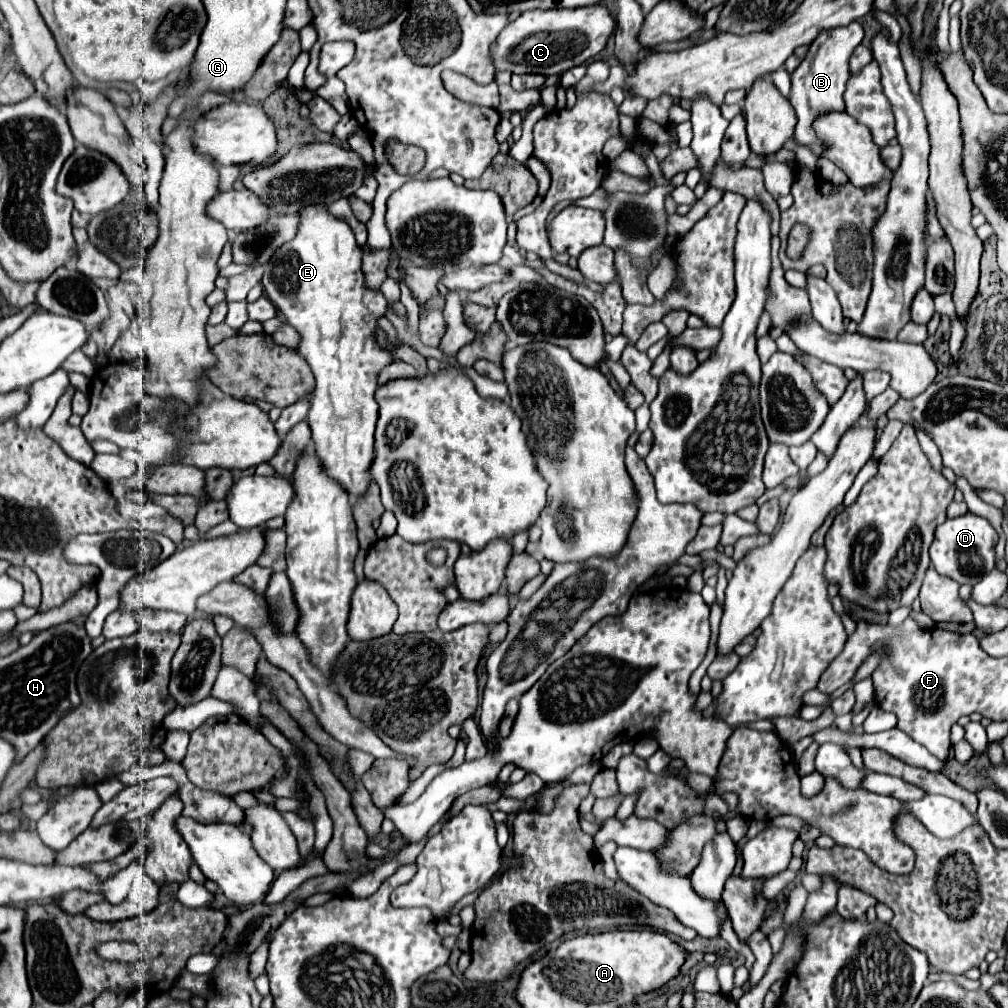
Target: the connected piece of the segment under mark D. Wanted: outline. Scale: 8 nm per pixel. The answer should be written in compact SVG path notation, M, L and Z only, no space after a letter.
M966 512L964 516L946 520L942 526L938 526L934 542L930 546L930 558L932 558L934 568L942 576L948 576L956 580L958 584L974 586L988 572L992 572L994 558L996 558L994 554L996 544L998 544L998 532L992 528L992 524L982 516Z

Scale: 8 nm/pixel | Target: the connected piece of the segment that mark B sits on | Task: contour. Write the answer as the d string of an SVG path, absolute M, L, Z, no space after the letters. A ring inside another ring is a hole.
M850 22L848 26L838 26L834 30L826 30L810 44L806 58L792 72L792 92L790 92L788 100L798 116L794 142L800 146L808 146L816 154L816 158L822 156L824 144L816 138L812 124L818 116L822 116L826 112L834 112L834 110L842 112L846 108L842 94L844 94L846 82L850 78L848 60L850 60L850 54L854 52L854 48L862 42L862 38L864 38L864 30L858 22Z

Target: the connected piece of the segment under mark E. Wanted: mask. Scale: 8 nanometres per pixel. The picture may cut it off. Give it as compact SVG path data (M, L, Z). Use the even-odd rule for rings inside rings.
M308 206L300 212L300 218L302 218L302 226L298 228L298 234L294 240L286 242L284 246L280 246L274 256L270 258L270 262L264 266L264 276L262 276L262 286L264 286L264 292L268 296L268 300L276 306L276 310L282 314L280 318L290 322L296 332L300 334L300 344L298 344L298 354L308 362L314 378L316 378L316 386L314 386L314 396L312 396L312 406L310 406L310 412L308 412L308 424L310 424L310 430L312 430L312 440L314 440L314 446L316 446L316 454L318 458L322 460L326 472L332 474L334 480L338 480L342 484L342 488L346 488L348 494L352 494L352 498L358 498L360 494L366 492L368 484L370 484L370 462L374 458L374 426L376 426L376 420L378 420L378 404L374 400L374 392L378 388L378 374L384 366L388 366L394 358L388 350L384 350L376 336L378 336L378 320L382 316L386 316L386 310L388 310L388 302L384 298L384 294L380 290L368 290L366 288L366 280L364 280L364 272L362 272L362 248L356 244L356 238L354 238L354 232L350 230L350 226L346 226L346 222L334 218L328 208L324 206Z

